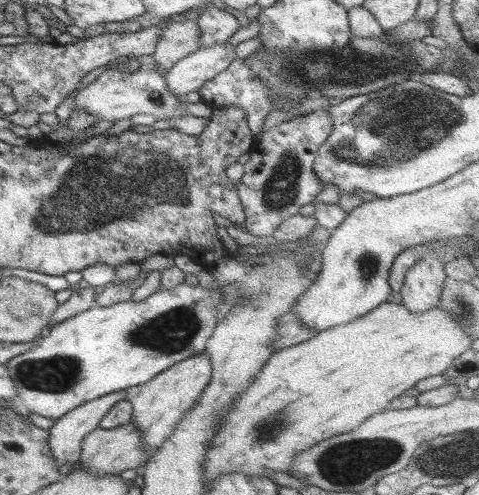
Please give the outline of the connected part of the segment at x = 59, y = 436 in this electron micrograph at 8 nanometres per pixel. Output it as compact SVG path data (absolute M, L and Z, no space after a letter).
M124 390L117 391L115 393L108 393L103 397L98 397L91 401L86 401L73 409L70 409L67 413L64 413L61 417L58 417L51 425L51 428L47 431L47 444L50 449L50 456L56 468L61 465L71 465L74 467L79 463L80 456L80 444L83 441L83 437L99 427L100 419L109 411L109 408L116 404L119 400L124 399Z

